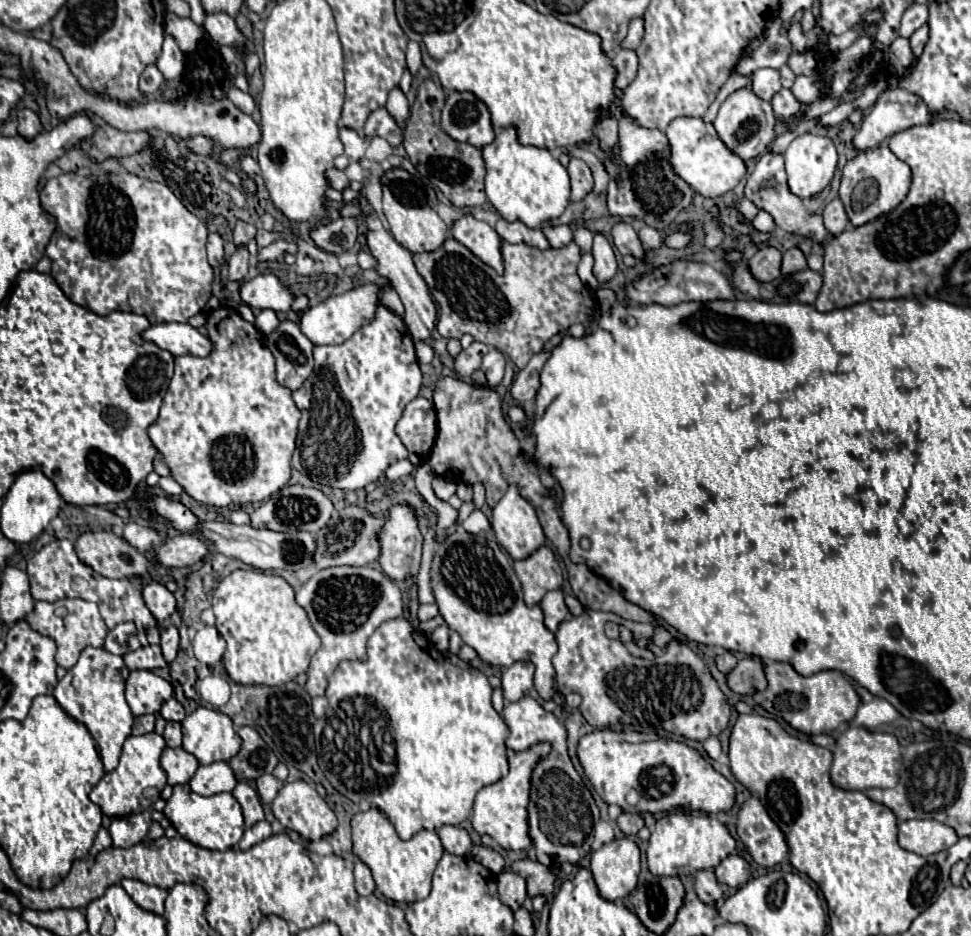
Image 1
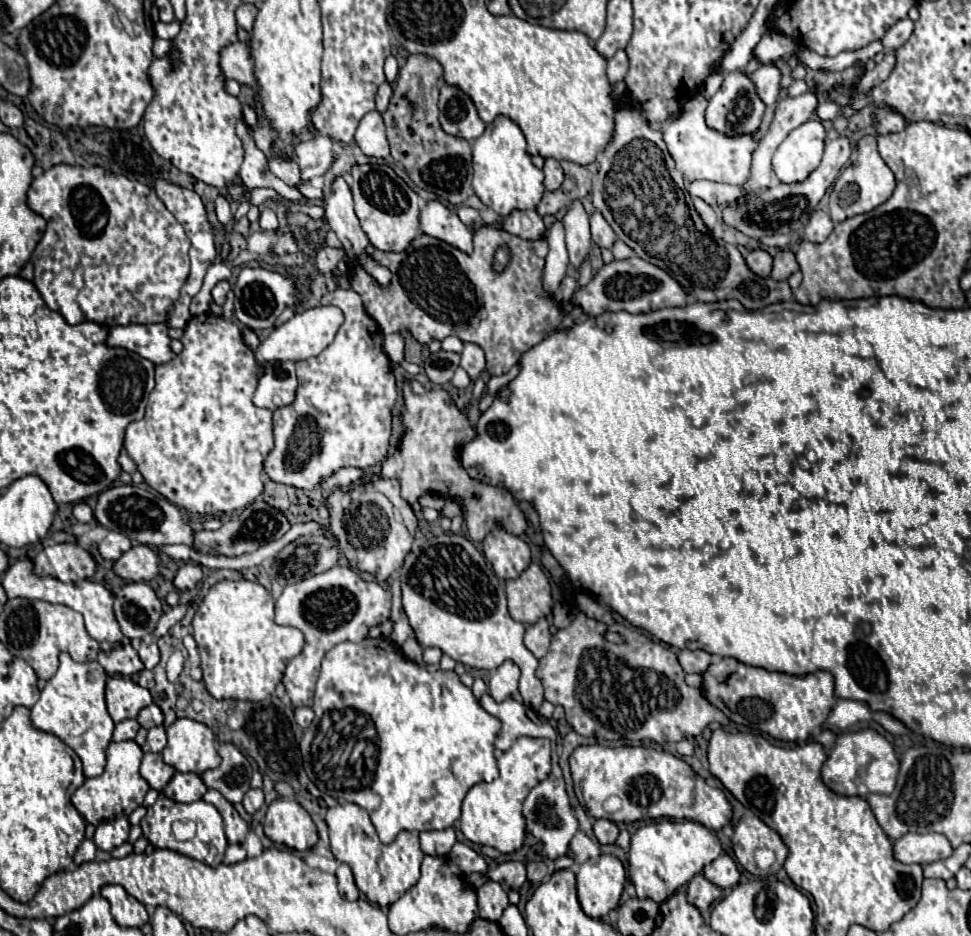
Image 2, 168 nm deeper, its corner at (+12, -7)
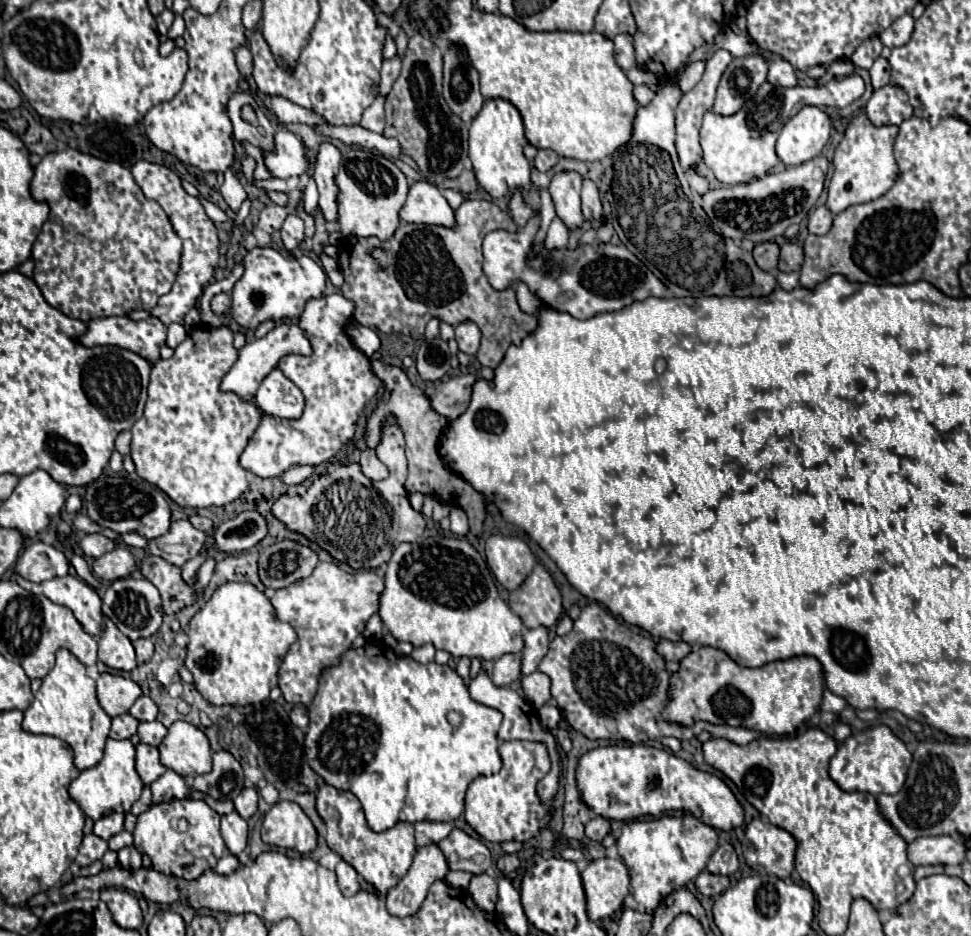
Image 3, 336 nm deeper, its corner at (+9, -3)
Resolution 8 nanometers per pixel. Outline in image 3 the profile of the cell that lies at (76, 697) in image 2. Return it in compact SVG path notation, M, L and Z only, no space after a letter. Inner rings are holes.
M65 648L57 652L57 662L43 678L31 706L23 712L23 730L31 734L47 734L67 742L73 750L73 764L77 770L95 766L105 748L111 718L99 706L95 696L95 680L87 676L85 666Z

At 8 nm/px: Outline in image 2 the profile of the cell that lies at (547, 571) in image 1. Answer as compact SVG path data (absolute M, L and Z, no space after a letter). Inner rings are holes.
M530 564L518 578L506 580L508 612L522 624L534 624L540 616L550 616L552 586L538 564Z

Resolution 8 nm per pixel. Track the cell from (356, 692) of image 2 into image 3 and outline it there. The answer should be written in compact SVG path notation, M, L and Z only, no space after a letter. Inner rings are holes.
M365 644L363 648L357 650L347 650L339 662L339 666L327 668L321 674L319 680L319 690L309 706L309 730L305 734L305 752L307 752L307 760L309 766L331 786L335 786L337 790L351 790L359 802L363 804L365 810L365 818L371 830L375 832L383 832L391 826L395 826L397 822L421 822L421 820L431 820L431 822L453 822L455 818L459 818L465 810L465 792L467 786L471 784L471 780L475 780L477 776L489 776L501 770L501 756L497 752L497 730L501 726L501 712L497 712L495 708L485 708L483 704L477 704L475 700L471 700L469 692L467 692L467 684L463 682L463 678L449 666L439 666L435 662L429 664L419 664L409 656L397 656L391 648L387 648L385 644Z

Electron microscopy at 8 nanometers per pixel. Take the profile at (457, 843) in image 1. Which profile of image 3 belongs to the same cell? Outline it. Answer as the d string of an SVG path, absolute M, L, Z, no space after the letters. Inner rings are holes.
M417 822L415 824L415 842L417 842L417 846L437 844L451 830L453 830L453 826L447 822Z

